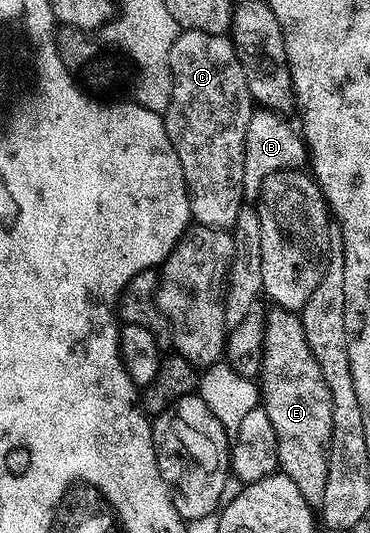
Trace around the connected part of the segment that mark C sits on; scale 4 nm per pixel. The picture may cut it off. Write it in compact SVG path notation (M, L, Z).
M193 29L180 32L174 47L170 47L170 71L172 98L170 107L162 116L170 143L174 143L174 151L178 151L178 163L182 163L192 221L211 229L231 230L238 219L238 211L246 204L242 175L246 163L246 133L254 112L250 87L246 83L246 71L242 71L236 48L227 36Z

